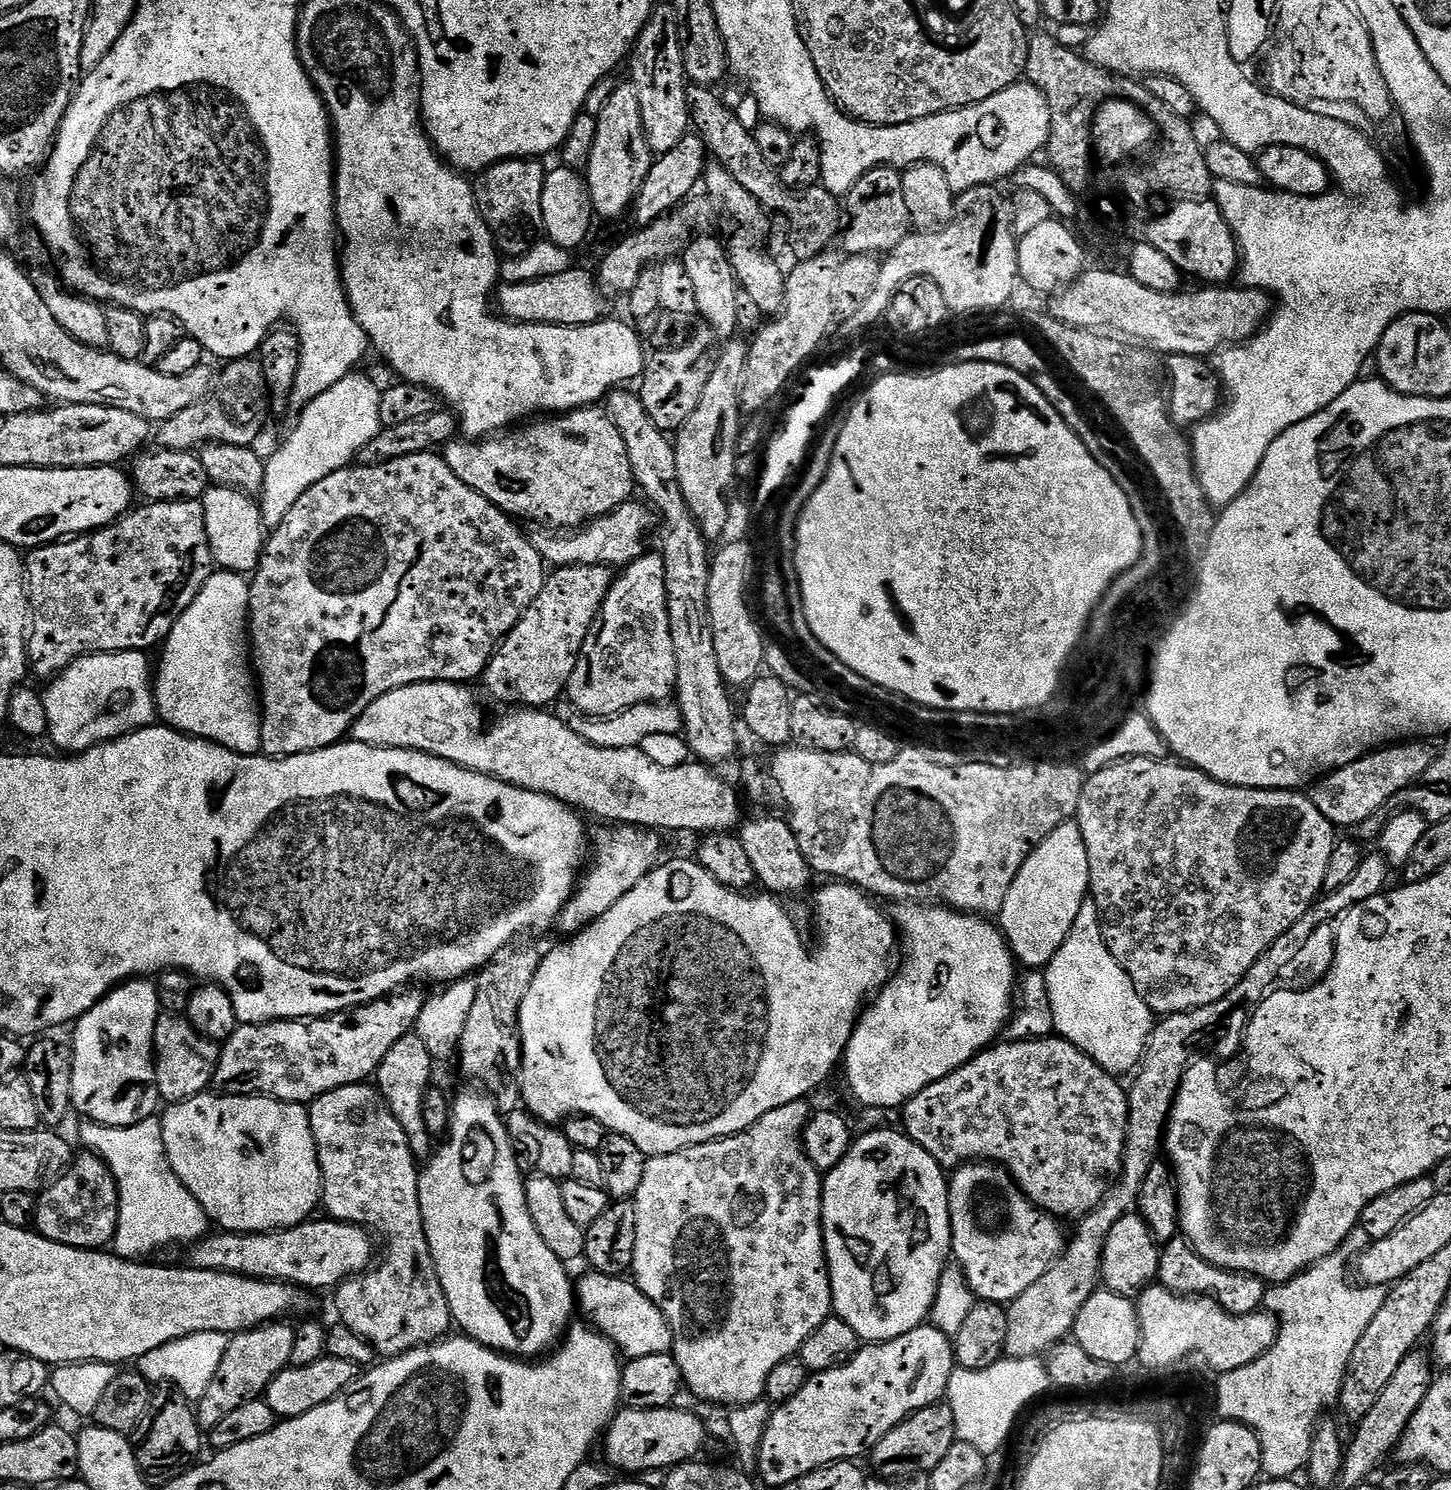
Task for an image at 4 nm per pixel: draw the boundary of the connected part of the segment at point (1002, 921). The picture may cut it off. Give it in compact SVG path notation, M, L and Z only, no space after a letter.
M1075 819L1059 824L1030 854L1030 858L1022 862L1022 870L1018 870L1018 878L1014 878L1010 894L1006 894L1006 902L998 917L998 927L1004 933L1013 957L1023 967L1025 964L1025 969L1043 969L1054 958L1054 954L1058 954L1062 942L1066 942L1074 926L1074 918L1078 918L1078 910L1082 910L1082 902L1089 899L1089 878L1090 862L1086 858L1086 842L1082 842L1082 830Z

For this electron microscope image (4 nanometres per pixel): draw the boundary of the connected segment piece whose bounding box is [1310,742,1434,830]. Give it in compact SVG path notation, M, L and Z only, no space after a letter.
M1401 742L1376 749L1359 760L1320 777L1310 788L1310 799L1337 829L1355 829L1366 818L1381 811L1398 790L1408 788L1432 765L1434 752L1424 742Z

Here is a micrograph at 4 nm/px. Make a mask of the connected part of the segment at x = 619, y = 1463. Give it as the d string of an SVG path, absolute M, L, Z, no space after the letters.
M625 1407L617 1411L602 1440L607 1463L624 1472L656 1472L659 1468L671 1470L677 1464L695 1461L704 1444L704 1424L694 1413L676 1407Z

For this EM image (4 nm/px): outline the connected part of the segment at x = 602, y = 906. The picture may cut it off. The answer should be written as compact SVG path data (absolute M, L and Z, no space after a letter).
M630 824L600 827L604 828L598 829L596 837L593 835L590 840L590 863L583 869L575 892L560 912L558 928L568 938L602 918L602 914L606 914L606 910L610 910L614 902L626 898L626 894L630 894L630 890L634 890L634 886L638 886L638 882L642 882L642 878L646 878L646 874L657 867L661 859L662 836L659 831Z

